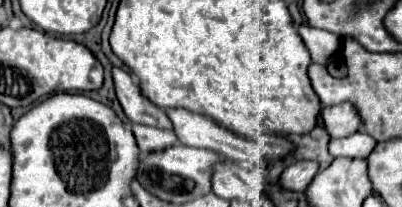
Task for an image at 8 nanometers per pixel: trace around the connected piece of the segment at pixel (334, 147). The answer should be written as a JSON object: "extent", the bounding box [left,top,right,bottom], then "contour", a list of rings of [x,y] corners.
{"extent":[329,130,375,158],"contour":[[[357,130],[355,134],[351,134],[349,138],[341,138],[341,140],[333,140],[329,142],[329,154],[331,156],[343,156],[343,158],[367,158],[367,154],[375,148],[375,138],[367,136],[367,132]]]}

